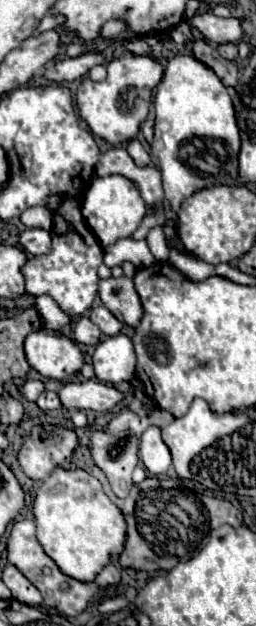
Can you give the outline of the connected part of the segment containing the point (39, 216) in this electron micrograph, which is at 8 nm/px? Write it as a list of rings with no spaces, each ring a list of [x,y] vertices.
[[[34,207],[34,209],[26,209],[22,215],[20,215],[20,221],[26,225],[26,227],[40,227],[40,229],[46,229],[50,231],[52,229],[52,213],[44,207]]]

